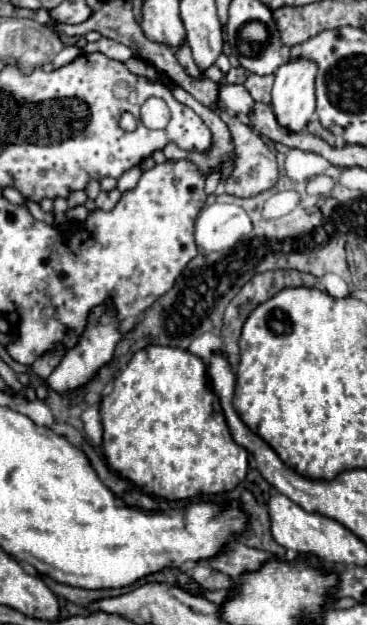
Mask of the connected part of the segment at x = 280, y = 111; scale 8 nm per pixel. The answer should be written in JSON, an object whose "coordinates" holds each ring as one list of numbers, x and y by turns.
{"coordinates":[[289,60,283,66,279,66,275,74,275,84,273,84,273,102,271,108,275,112,277,122,291,130,299,132,307,126,307,122,315,114,315,74,317,74,317,62,315,60]]}

